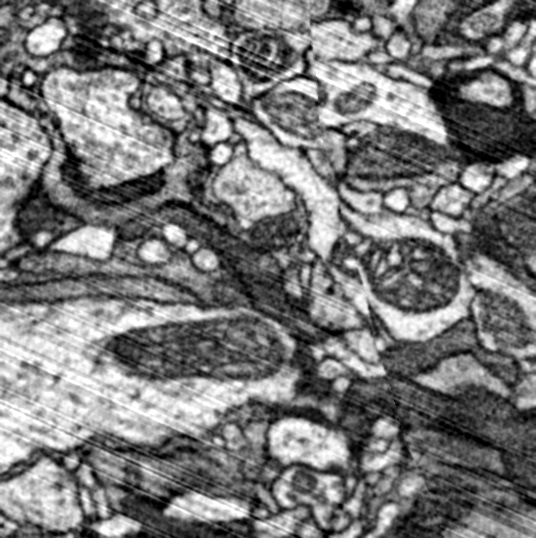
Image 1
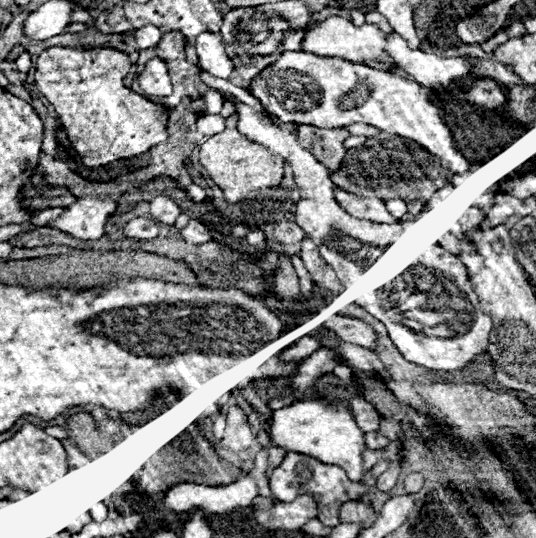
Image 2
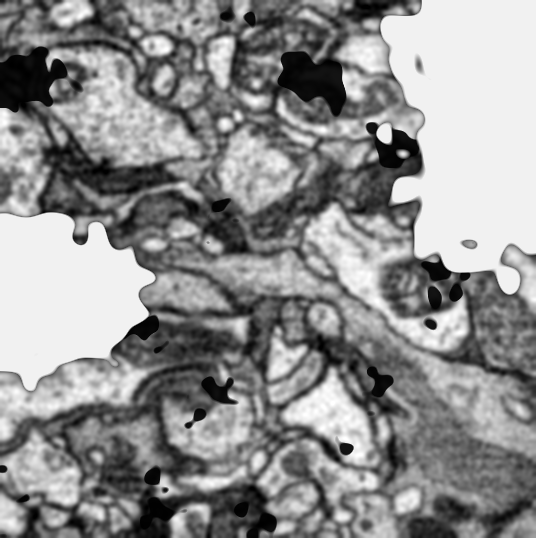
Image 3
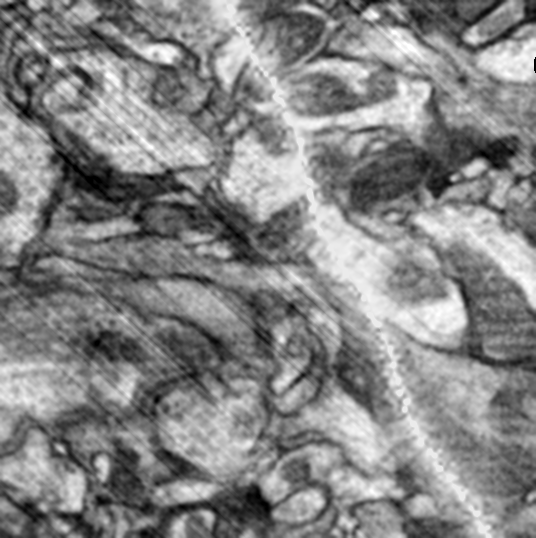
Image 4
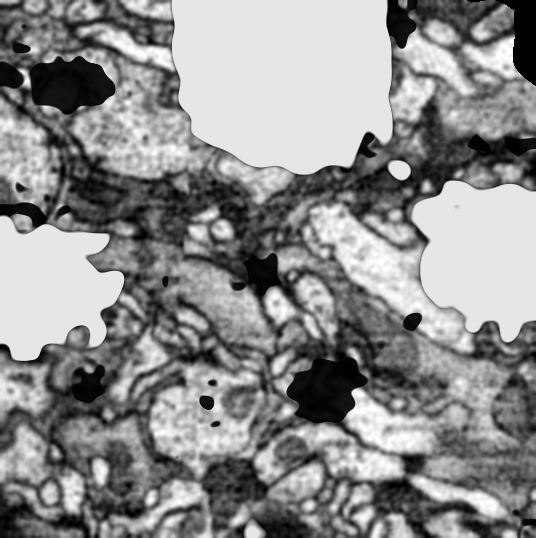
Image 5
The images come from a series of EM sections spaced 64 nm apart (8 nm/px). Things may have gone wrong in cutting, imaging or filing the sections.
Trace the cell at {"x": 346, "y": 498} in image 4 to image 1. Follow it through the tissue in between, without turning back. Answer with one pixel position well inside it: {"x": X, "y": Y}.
{"x": 299, "y": 486}

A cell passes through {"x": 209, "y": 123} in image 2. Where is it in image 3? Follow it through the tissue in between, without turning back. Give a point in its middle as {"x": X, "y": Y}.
{"x": 225, "y": 126}

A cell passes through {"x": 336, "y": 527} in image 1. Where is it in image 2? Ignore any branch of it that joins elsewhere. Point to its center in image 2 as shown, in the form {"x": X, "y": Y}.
{"x": 351, "y": 512}

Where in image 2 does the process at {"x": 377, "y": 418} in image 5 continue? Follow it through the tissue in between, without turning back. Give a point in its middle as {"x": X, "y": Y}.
{"x": 325, "y": 428}

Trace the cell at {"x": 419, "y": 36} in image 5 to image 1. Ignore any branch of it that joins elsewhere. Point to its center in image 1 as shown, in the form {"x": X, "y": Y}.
{"x": 332, "y": 40}

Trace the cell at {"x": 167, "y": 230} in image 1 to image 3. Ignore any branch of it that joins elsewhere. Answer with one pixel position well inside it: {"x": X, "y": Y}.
{"x": 179, "y": 228}

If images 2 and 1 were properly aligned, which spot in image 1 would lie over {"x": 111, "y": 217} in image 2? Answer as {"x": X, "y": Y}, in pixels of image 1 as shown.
{"x": 122, "y": 241}

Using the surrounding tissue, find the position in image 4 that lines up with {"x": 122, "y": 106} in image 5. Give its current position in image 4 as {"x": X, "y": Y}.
{"x": 126, "y": 102}

